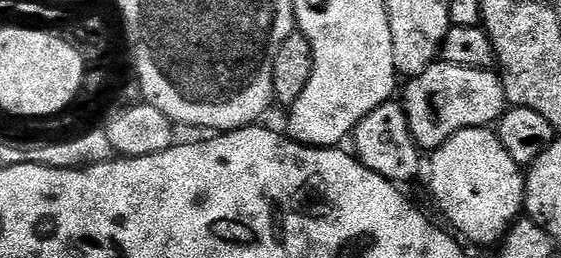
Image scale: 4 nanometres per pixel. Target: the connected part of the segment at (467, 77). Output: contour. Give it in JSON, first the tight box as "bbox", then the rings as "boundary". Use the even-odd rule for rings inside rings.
{"bbox":[404,61,508,153],"boundary":[[[435,61],[428,69],[424,69],[424,73],[413,76],[407,83],[410,84],[406,87],[404,106],[408,125],[412,129],[412,137],[418,142],[419,148],[430,153],[437,151],[440,145],[444,145],[452,136],[464,129],[490,127],[497,124],[508,110],[501,74],[494,69],[481,71],[480,69],[468,69],[460,65]]]}

